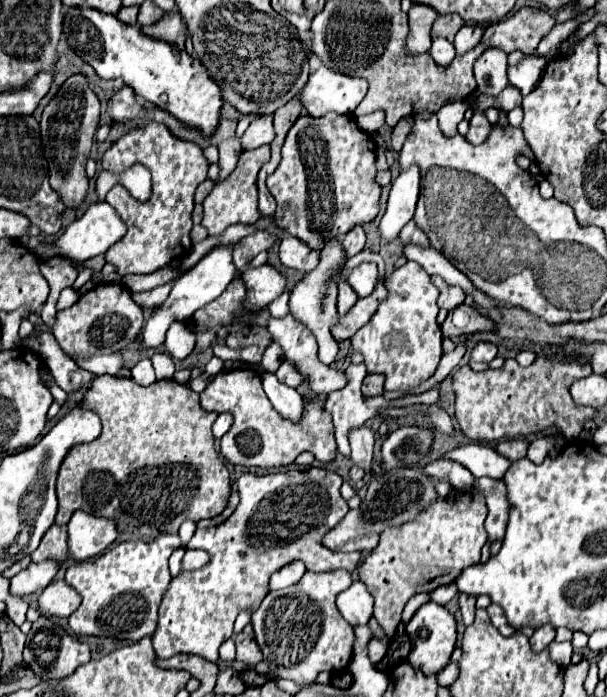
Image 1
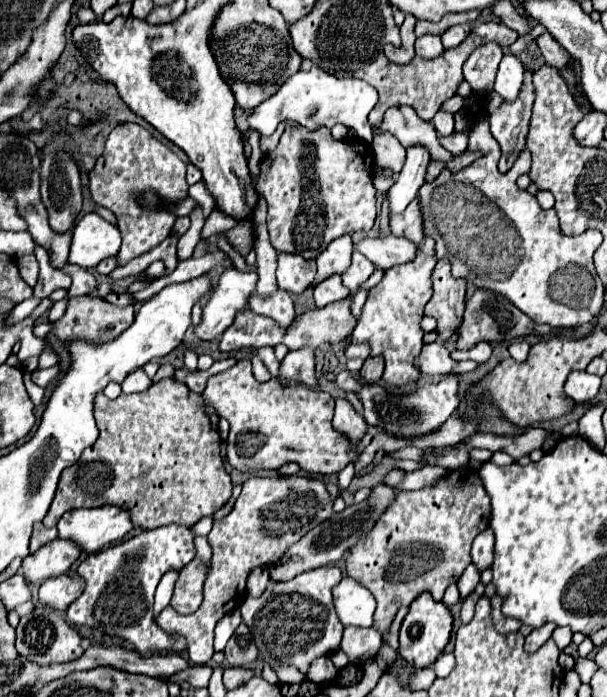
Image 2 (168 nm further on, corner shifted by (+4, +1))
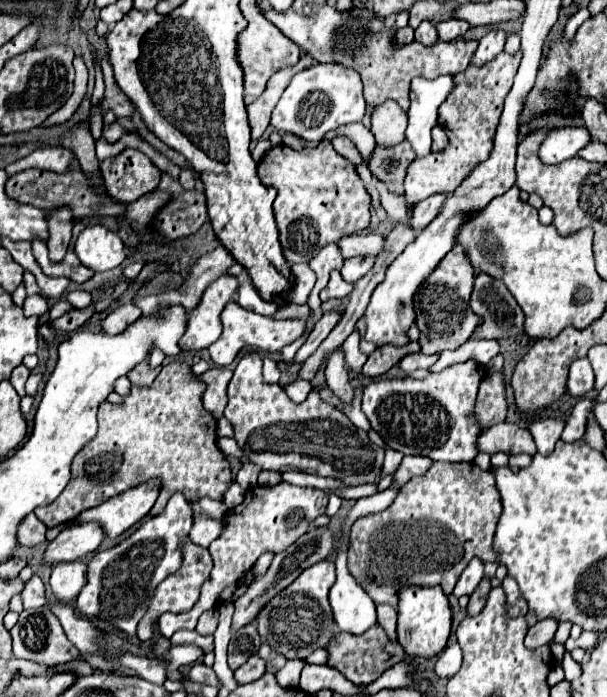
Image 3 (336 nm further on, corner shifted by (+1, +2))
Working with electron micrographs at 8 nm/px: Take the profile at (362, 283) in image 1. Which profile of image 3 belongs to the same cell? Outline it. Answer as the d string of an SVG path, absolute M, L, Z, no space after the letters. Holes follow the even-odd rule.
M347 258L341 268L341 276L347 282L355 284L361 276L365 276L373 268L373 262L375 262L375 258Z

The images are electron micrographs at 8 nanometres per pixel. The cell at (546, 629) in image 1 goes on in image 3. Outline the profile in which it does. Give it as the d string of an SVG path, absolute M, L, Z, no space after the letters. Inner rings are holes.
M545 618L545 620L537 622L535 626L531 626L527 632L527 638L525 638L525 646L527 648L539 648L545 644L551 644L555 630L557 630L557 624L559 622L553 618Z

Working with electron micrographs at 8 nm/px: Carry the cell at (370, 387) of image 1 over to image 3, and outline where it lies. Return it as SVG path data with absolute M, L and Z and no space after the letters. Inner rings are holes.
M411 342L401 348L391 346L391 344L381 346L367 358L367 362L363 366L363 374L369 378L377 378L377 376L385 374L391 366L395 366L407 352L419 352L419 342Z

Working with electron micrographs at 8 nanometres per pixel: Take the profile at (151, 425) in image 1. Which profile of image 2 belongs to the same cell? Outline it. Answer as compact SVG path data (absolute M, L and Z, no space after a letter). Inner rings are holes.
M162 379L142 393L120 395L114 401L100 393L94 401L94 413L98 413L100 437L80 455L78 463L62 473L56 497L42 521L46 527L56 527L66 511L102 505L128 507L132 523L140 529L154 529L170 523L194 525L198 519L216 513L230 499L232 483L220 455L222 439L218 435L218 415L212 407L208 407L206 413L202 395L192 393L184 383Z

